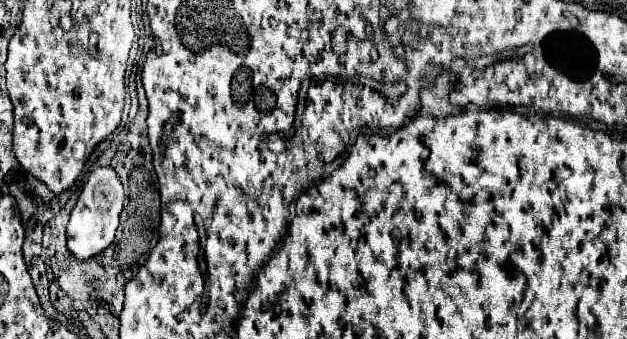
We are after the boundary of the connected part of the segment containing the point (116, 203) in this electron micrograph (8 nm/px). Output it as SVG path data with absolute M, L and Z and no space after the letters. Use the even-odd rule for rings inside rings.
M98 167L89 174L67 224L67 248L77 260L93 258L114 242L125 200L122 183L113 168Z

